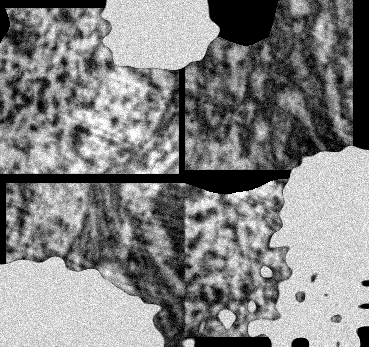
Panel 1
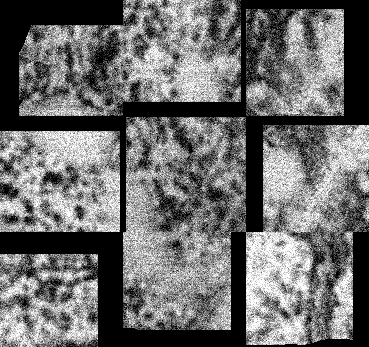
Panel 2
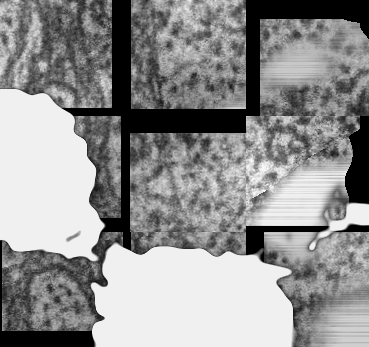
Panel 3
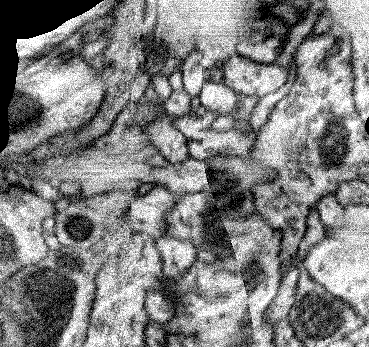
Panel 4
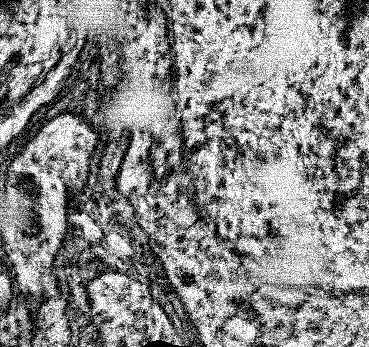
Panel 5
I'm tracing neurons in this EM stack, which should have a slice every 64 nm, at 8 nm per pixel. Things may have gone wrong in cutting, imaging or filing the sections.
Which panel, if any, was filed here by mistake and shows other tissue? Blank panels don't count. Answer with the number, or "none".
4

